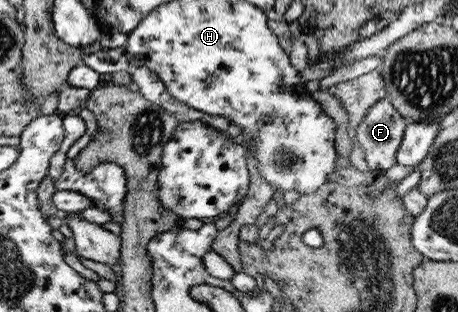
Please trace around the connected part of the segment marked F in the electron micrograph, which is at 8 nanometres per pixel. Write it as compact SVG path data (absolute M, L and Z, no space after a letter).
M385 97L375 103L355 128L355 139L365 153L365 161L371 170L385 171L396 163L396 153L401 145L407 121Z

